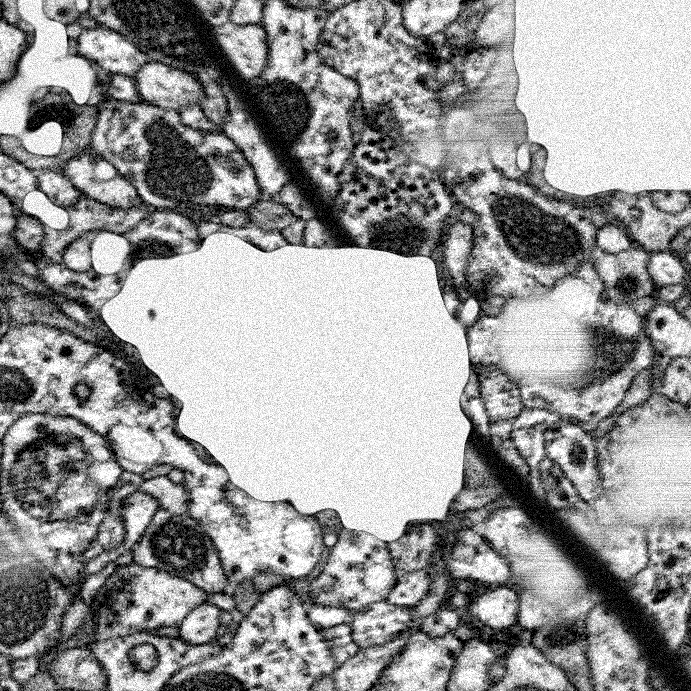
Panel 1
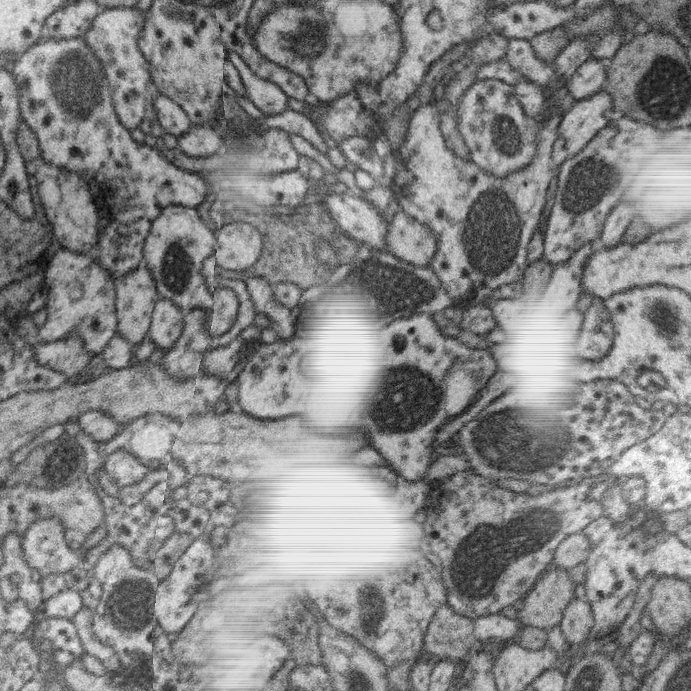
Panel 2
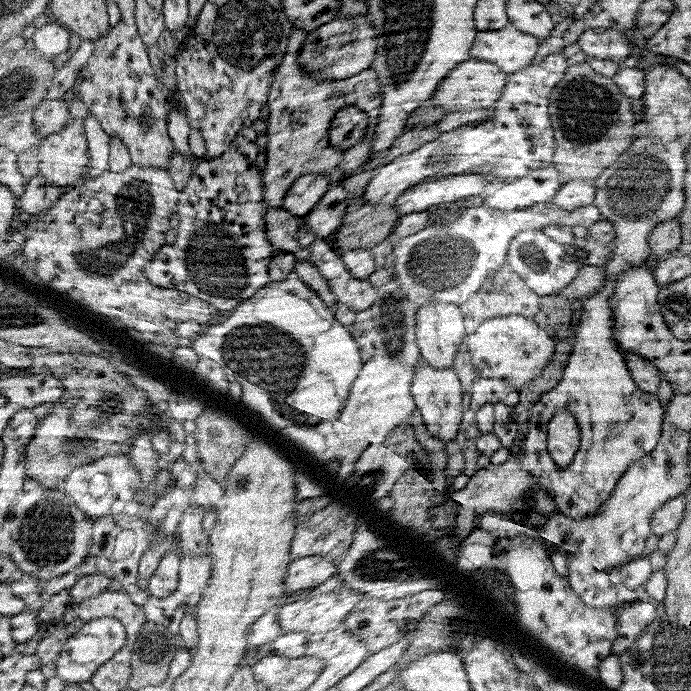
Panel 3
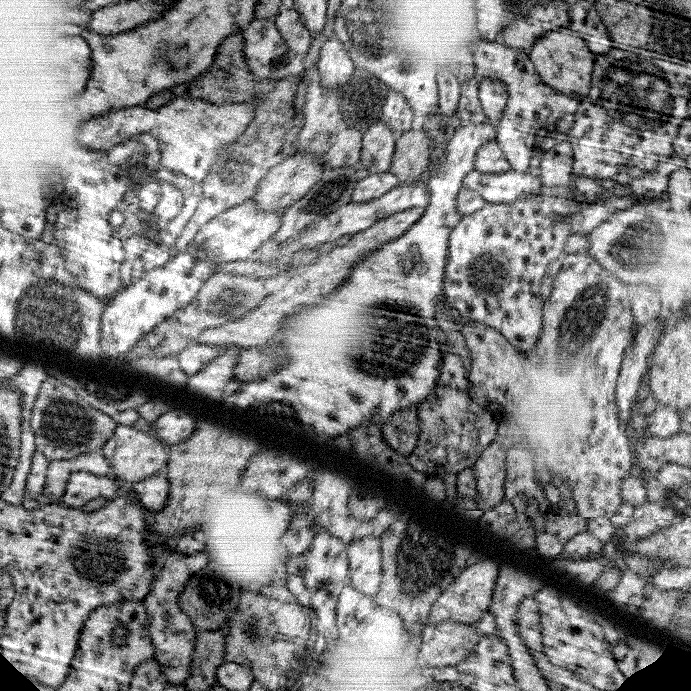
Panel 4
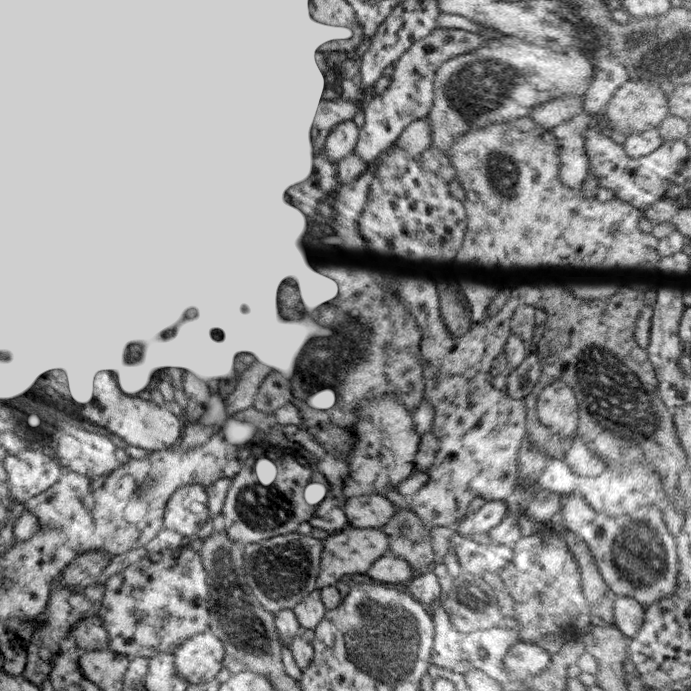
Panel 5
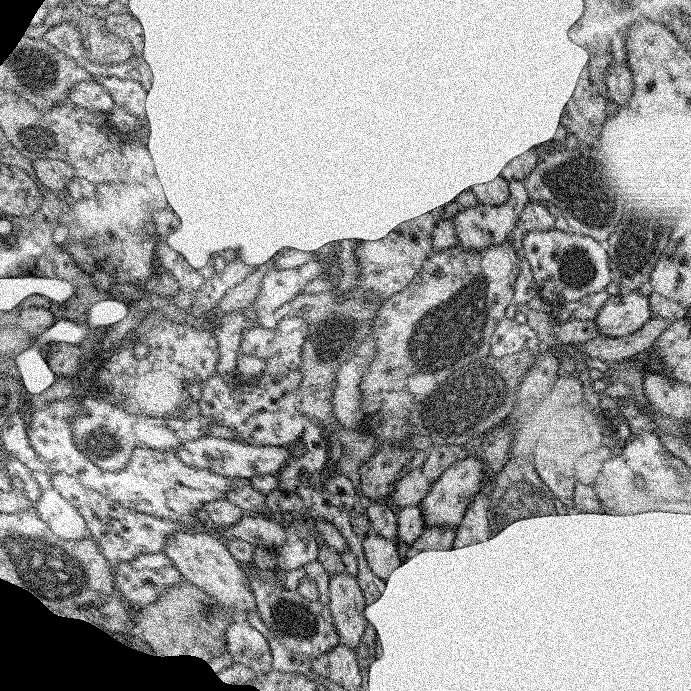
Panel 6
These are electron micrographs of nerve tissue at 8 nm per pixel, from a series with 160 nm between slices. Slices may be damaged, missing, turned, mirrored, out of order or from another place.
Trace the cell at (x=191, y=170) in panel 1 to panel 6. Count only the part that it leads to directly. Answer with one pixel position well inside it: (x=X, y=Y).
(x=384, y=558)

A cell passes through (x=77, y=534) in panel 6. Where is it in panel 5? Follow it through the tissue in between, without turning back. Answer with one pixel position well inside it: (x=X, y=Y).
(x=483, y=87)

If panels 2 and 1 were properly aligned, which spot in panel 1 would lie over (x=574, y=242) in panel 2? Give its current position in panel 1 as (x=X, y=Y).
(x=244, y=180)

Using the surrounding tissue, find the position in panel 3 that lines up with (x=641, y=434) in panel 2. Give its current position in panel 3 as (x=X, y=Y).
(x=230, y=151)

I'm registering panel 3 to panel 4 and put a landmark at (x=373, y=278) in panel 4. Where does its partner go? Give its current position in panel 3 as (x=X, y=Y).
(x=302, y=334)

